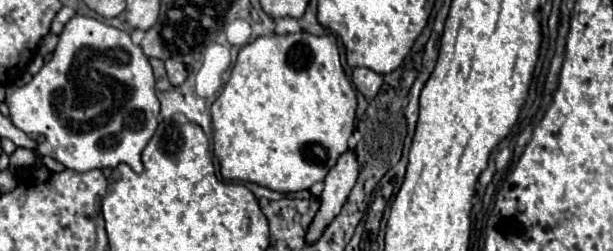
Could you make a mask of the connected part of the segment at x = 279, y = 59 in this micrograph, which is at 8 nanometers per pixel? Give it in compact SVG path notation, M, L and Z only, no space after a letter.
M294 33L294 35L268 35L268 37L256 37L252 43L244 45L238 53L236 65L232 69L232 75L228 83L224 85L218 99L212 103L212 127L213 127L213 152L220 161L220 173L224 179L238 179L238 181L252 181L262 187L268 187L272 191L280 193L296 193L302 189L310 189L314 183L322 181L326 173L336 165L338 157L348 151L348 139L355 130L356 123L356 90L340 65L340 54L336 47L334 35L316 37L312 33Z

